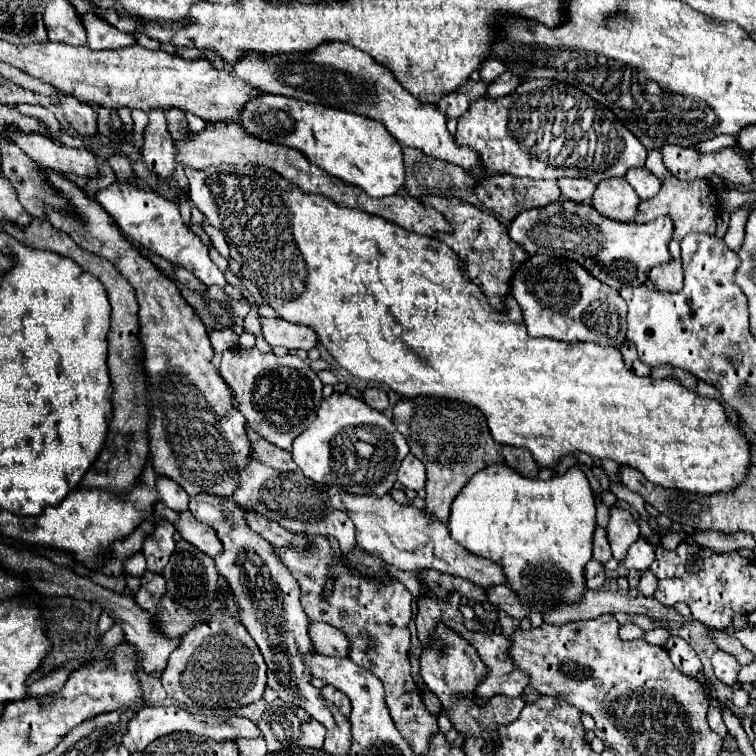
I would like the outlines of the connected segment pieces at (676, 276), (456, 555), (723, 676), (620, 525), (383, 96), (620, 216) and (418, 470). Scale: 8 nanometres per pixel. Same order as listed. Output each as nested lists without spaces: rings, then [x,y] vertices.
[[[672,240],[668,244],[670,250],[670,260],[666,264],[658,264],[650,270],[650,280],[658,286],[662,292],[674,292],[682,288],[682,258],[680,258],[680,244]]]
[[[328,488],[330,502],[334,508],[346,512],[356,526],[356,544],[370,554],[380,556],[388,564],[404,570],[404,572],[420,572],[420,570],[438,570],[442,574],[466,578],[480,588],[492,588],[498,584],[506,584],[506,576],[500,564],[492,560],[470,554],[466,548],[460,548],[450,538],[446,524],[432,520],[426,510],[418,510],[416,506],[402,506],[392,500],[390,494],[378,496],[354,496],[346,494],[340,488]]]
[[[718,650],[712,656],[712,666],[714,666],[714,674],[720,682],[724,682],[726,686],[734,686],[738,682],[738,672],[740,672],[740,664],[734,660],[734,656]]]
[[[618,506],[610,508],[610,520],[606,532],[608,532],[608,542],[612,546],[612,556],[618,562],[624,560],[630,544],[634,544],[640,536],[638,524],[634,522],[632,514],[626,508],[618,508]]]
[[[326,42],[308,54],[282,54],[282,56],[256,56],[250,54],[230,70],[232,76],[246,80],[248,84],[260,88],[268,94],[280,94],[298,98],[304,102],[320,102],[338,110],[348,110],[364,114],[372,120],[378,120],[386,130],[402,144],[422,150],[426,156],[440,158],[452,164],[458,164],[474,178],[484,178],[480,166],[480,156],[468,146],[458,146],[454,136],[446,128],[446,114],[438,112],[436,104],[420,104],[412,94],[408,94],[402,84],[392,76],[388,68],[374,62],[366,52],[342,44]]]
[[[624,178],[602,180],[596,186],[592,196],[592,206],[606,218],[614,218],[620,222],[634,220],[636,208],[640,204],[638,194]]]
[[[408,454],[402,460],[402,466],[398,470],[398,480],[408,490],[422,490],[426,486],[426,470],[424,470],[424,464],[414,454]]]

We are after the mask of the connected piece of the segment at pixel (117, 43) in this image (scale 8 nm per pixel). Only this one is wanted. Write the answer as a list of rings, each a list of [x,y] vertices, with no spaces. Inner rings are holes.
[[[86,14],[82,18],[82,24],[88,32],[88,46],[92,50],[120,50],[126,46],[132,46],[136,42],[134,34],[120,32],[112,24],[108,24],[104,18]]]

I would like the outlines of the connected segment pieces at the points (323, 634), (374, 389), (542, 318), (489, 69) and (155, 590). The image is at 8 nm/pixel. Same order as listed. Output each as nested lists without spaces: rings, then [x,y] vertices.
[[[312,622],[310,624],[310,638],[314,642],[314,648],[322,656],[338,656],[346,658],[350,654],[350,640],[346,634],[342,634],[338,628],[324,624],[324,622]]]
[[[368,386],[364,392],[362,392],[362,400],[378,410],[378,412],[386,412],[388,408],[388,396],[386,396],[386,390],[384,388],[378,388],[378,386]]]
[[[530,256],[514,274],[510,294],[522,306],[528,334],[534,338],[554,338],[570,344],[596,342],[612,348],[620,348],[626,340],[626,302],[614,288],[590,276],[574,260]]]
[[[496,58],[486,60],[486,62],[482,64],[482,68],[480,68],[480,76],[482,76],[482,80],[484,80],[486,84],[490,84],[492,80],[496,80],[502,72],[506,72],[506,66],[504,66],[500,60],[496,60]]]
[[[147,570],[141,578],[141,586],[135,594],[135,601],[141,608],[153,613],[165,592],[164,577]]]

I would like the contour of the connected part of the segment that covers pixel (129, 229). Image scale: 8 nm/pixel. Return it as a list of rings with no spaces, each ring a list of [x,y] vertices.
[[[114,182],[108,188],[100,190],[96,194],[96,200],[112,216],[112,220],[118,224],[118,228],[128,238],[138,242],[142,248],[166,258],[168,262],[172,262],[176,266],[182,266],[182,268],[194,272],[196,278],[202,280],[206,286],[212,286],[212,284],[226,286],[228,284],[224,278],[224,272],[210,260],[208,246],[200,240],[200,236],[192,234],[186,228],[186,224],[182,222],[176,202],[162,198],[156,190],[144,190],[134,184],[122,184],[122,182]]]

